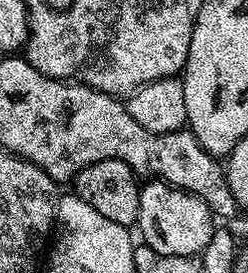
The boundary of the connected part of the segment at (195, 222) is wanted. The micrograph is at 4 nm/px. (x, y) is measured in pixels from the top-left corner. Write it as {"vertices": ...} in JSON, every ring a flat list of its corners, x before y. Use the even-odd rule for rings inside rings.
{"vertices":[[150,179,140,188,140,215,137,232,142,232,141,240,152,247,155,255,199,256,212,239,216,221,210,208,196,195,169,185,167,181]]}

